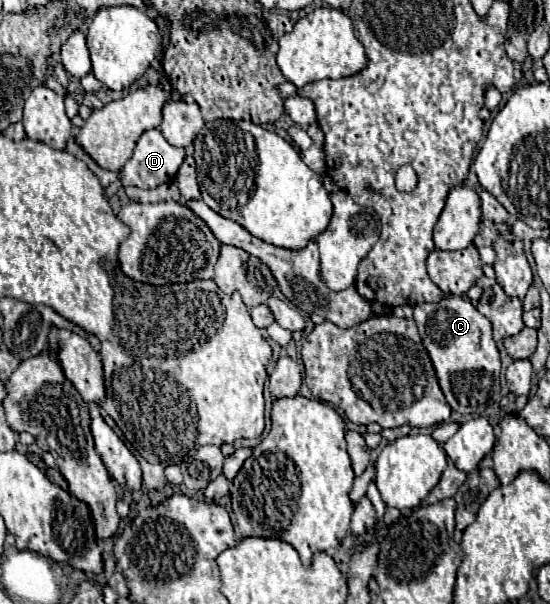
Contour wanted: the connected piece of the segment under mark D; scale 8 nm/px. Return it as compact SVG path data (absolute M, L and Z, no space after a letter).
M146 130L136 142L134 156L122 168L122 186L156 188L164 182L172 182L182 160L182 148L168 144L160 130Z

